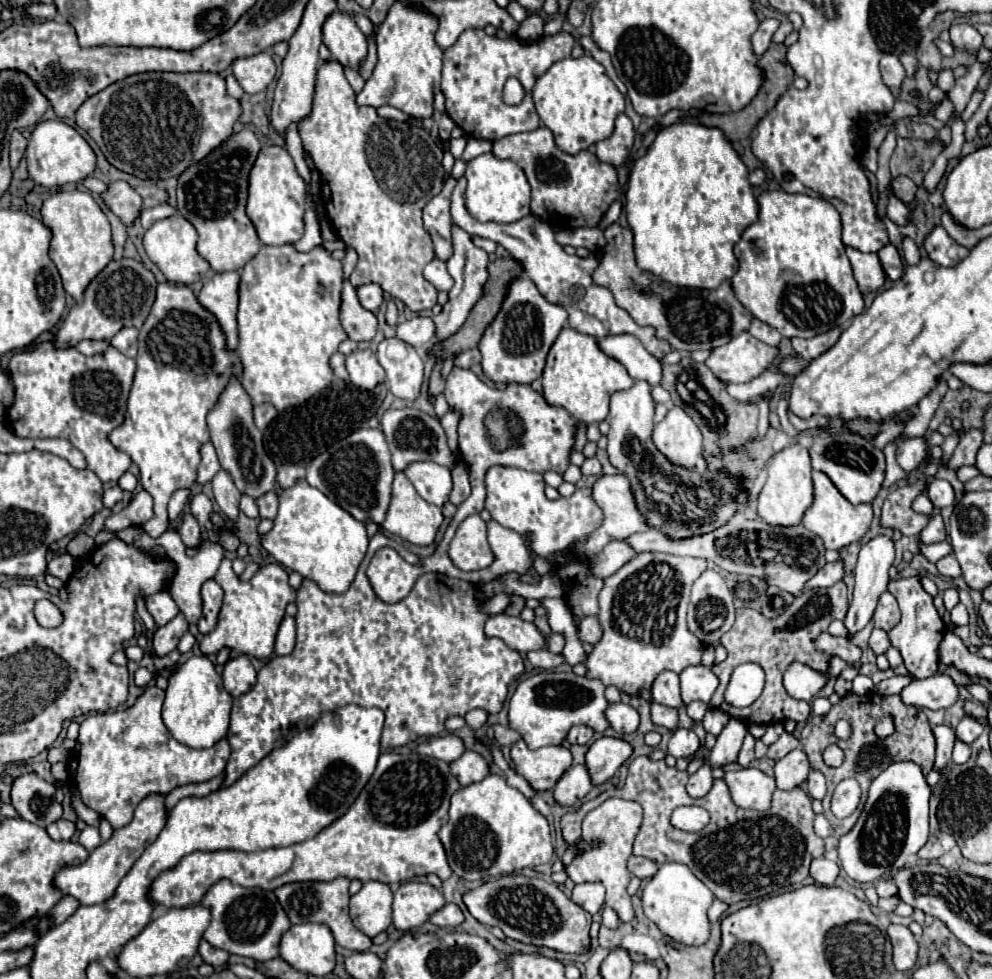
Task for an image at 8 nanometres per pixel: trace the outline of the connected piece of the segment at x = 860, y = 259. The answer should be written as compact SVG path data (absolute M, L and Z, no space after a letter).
M848 247L846 255L852 263L854 279L856 279L858 287L864 295L872 293L872 291L876 291L884 285L886 275L884 275L884 269L882 269L876 253L862 253L862 251L856 251L856 249Z

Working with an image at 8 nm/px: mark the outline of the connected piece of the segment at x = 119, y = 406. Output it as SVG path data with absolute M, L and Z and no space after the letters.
M54 341L36 343L20 353L14 353L10 359L10 377L16 383L16 399L8 409L6 415L8 423L18 437L32 437L32 439L58 437L70 441L78 451L84 453L88 469L94 471L102 481L118 481L128 471L132 459L108 441L108 433L124 421L126 401L134 379L134 371L136 371L134 359L122 355L112 345L106 349L106 353L86 357L74 347L58 349Z

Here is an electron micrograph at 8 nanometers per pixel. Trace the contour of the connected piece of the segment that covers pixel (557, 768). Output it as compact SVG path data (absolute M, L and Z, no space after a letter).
M522 739L512 745L510 753L514 769L534 791L552 791L558 779L572 765L572 755L566 747L540 747L530 751Z

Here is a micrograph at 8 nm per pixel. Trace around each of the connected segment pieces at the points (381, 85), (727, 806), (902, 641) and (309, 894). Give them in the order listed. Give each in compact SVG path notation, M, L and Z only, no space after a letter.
M394 3L376 35L378 63L364 89L356 95L356 105L374 109L390 105L414 119L430 117L434 111L434 89L440 85L442 73L442 49L434 41L436 29L438 21L434 15L420 7Z
M636 757L630 763L624 787L600 793L596 799L580 805L578 811L566 813L562 817L562 835L568 845L580 841L580 825L588 811L592 811L600 801L610 797L632 799L644 807L644 823L634 839L634 855L652 859L656 863L676 861L686 865L714 895L726 905L758 899L780 891L782 887L798 885L808 877L810 861L824 855L824 839L820 839L814 829L812 799L800 789L790 791L776 789L772 807L766 813L746 811L730 799L730 791L724 779L716 779L710 793L694 803L710 813L710 825L702 831L678 831L670 823L670 815L680 805L692 805L692 797L686 793L688 773L668 767L664 761L650 761L648 757Z
M918 577L890 581L888 591L896 597L896 601L902 609L902 621L888 635L890 635L892 645L902 653L906 669L916 679L924 679L924 677L938 673L938 645L940 645L946 629L932 603L932 597L922 589Z
M338 877L328 883L326 881L288 883L288 885L282 885L280 889L276 889L274 893L292 923L306 923L306 921L326 923L330 927L330 931L334 933L338 945L352 949L352 951L368 951L368 947L372 945L372 939L366 937L360 929L356 929L350 915L348 915L348 899L350 899L348 885L350 885L350 879Z

